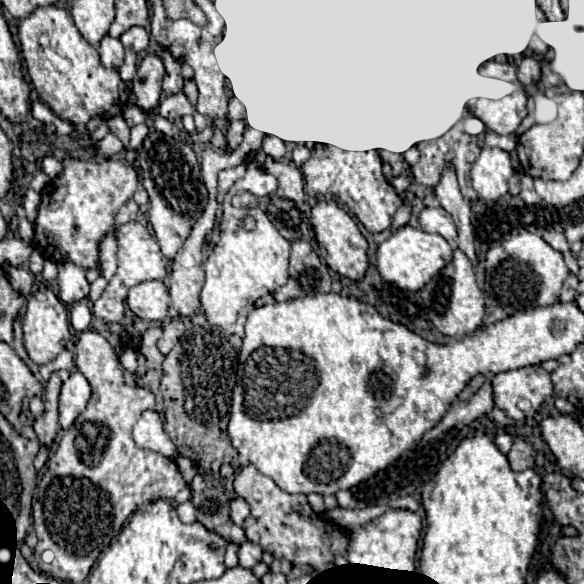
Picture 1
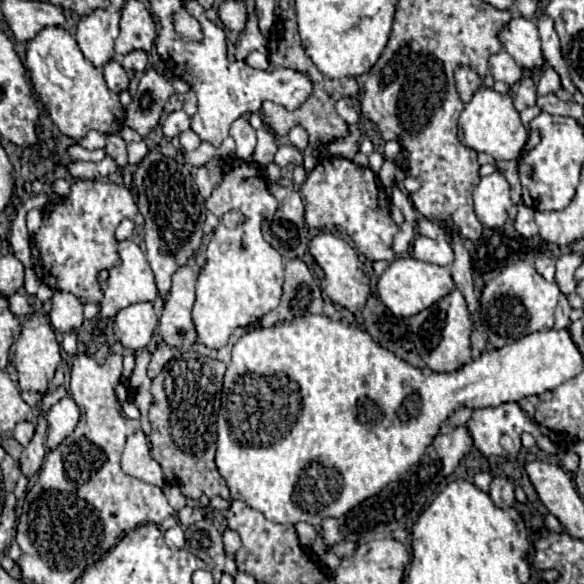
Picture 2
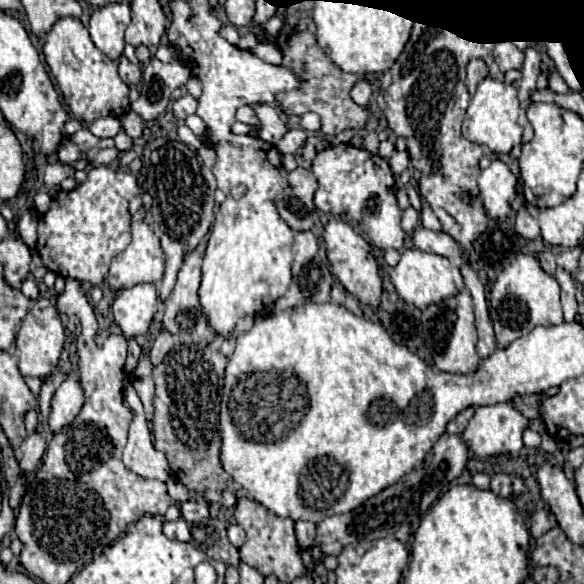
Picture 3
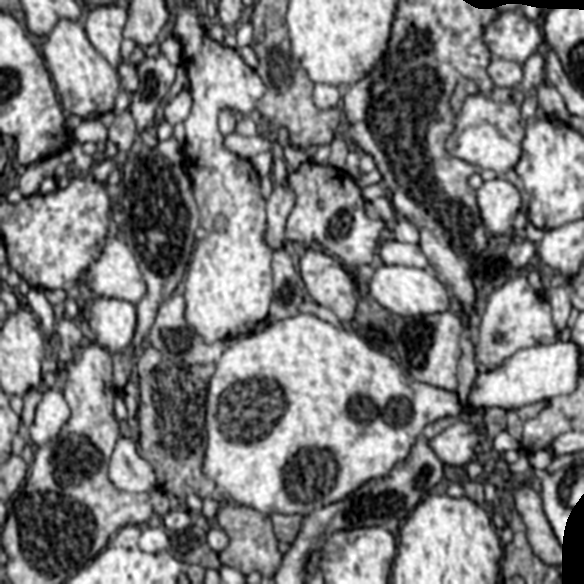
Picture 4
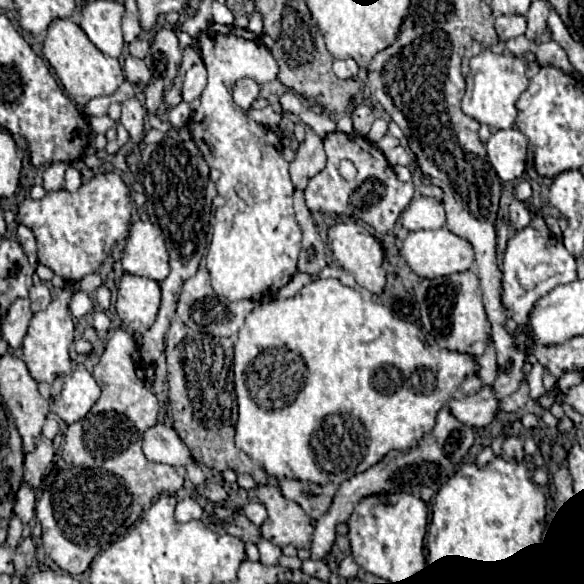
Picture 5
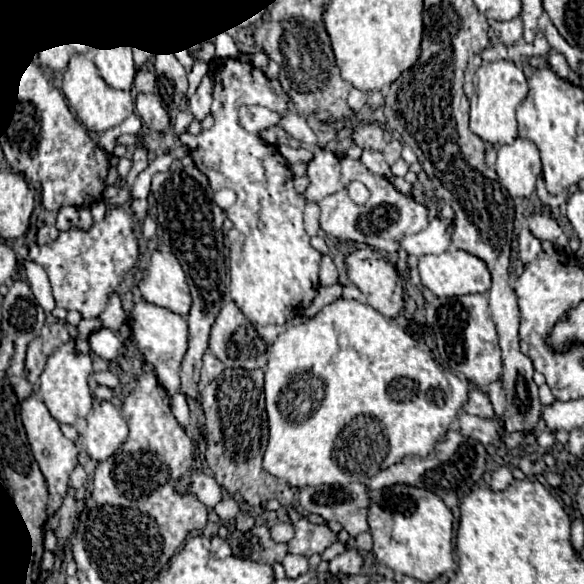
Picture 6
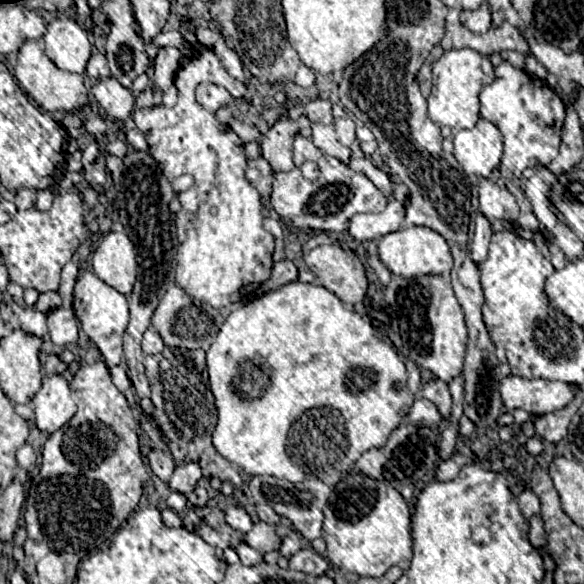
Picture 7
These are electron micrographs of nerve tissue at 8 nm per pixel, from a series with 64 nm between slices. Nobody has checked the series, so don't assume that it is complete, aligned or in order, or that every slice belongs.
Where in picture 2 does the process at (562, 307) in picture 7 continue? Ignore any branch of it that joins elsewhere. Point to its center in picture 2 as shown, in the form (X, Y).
(314, 417)

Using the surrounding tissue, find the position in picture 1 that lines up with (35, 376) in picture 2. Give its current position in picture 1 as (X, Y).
(45, 352)

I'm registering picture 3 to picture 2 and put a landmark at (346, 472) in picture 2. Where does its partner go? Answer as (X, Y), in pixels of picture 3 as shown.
(350, 474)

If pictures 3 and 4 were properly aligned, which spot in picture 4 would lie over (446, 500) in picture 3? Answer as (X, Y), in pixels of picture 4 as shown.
(427, 502)

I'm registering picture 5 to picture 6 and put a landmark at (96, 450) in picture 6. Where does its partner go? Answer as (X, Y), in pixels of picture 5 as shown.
(71, 412)

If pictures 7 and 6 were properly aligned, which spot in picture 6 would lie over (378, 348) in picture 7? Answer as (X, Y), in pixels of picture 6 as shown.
(420, 361)

